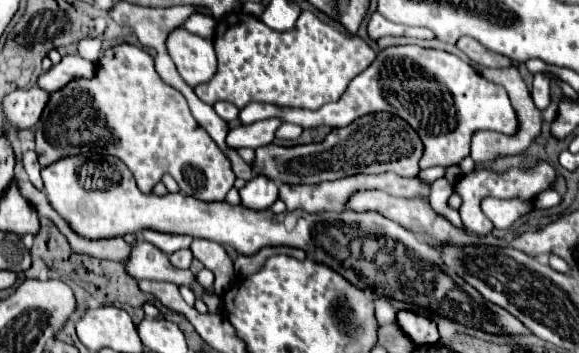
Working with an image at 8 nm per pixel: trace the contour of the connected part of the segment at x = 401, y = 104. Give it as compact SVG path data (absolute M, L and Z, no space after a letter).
M391 46L381 50L375 62L351 80L345 94L337 102L325 104L321 110L275 108L271 104L251 102L239 112L239 120L241 124L251 124L277 116L301 128L317 128L349 126L353 120L371 112L391 112L407 120L407 124L419 132L423 140L421 170L435 164L459 164L459 160L469 154L469 140L477 130L495 130L503 134L513 134L517 130L517 116L503 86L485 80L455 54L419 46Z

